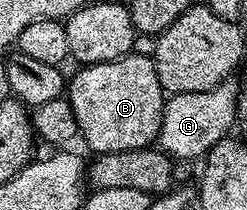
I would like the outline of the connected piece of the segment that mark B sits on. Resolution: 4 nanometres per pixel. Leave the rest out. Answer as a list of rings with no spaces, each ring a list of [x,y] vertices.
[[[129,53],[121,59],[105,63],[89,63],[79,68],[76,76],[69,78],[66,83],[66,98],[74,109],[76,130],[79,138],[84,138],[86,146],[92,153],[105,155],[111,151],[129,151],[152,147],[160,138],[160,126],[164,120],[164,105],[166,92],[158,81],[156,64],[149,56]]]

